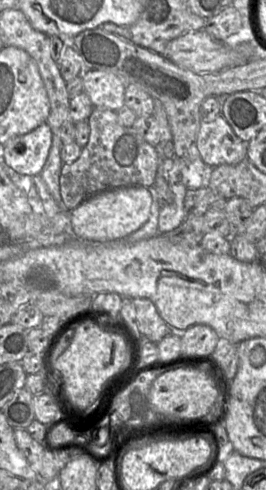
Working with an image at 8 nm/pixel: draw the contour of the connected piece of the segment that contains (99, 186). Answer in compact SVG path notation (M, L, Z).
M95 107L87 123L90 128L89 138L86 145L82 147L80 156L72 163L63 163L61 167L59 187L62 209L72 211L86 199L107 190L135 185L153 186L160 160L154 146L147 143L132 127L123 126L118 119L117 111Z

